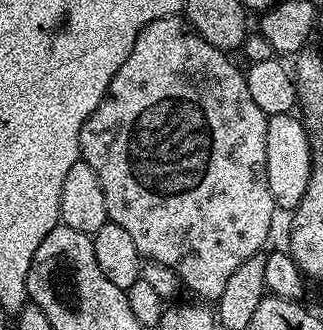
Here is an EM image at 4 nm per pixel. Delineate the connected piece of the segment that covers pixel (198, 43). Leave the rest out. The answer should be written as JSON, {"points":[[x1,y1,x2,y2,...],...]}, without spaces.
{"points":[[179,16,154,19,146,28,141,29,138,39,132,48,132,54,118,67,114,79,108,88,108,96,101,101,98,108,88,116,80,132,80,156,93,168,101,184,102,195,105,196,105,207,108,212,107,220,118,223,130,231,134,239,134,247,142,255,147,255,151,260,161,261,170,267,180,277,188,277,189,290,200,297,218,299,222,295,220,285,226,287,230,275,246,263,255,253,261,252,268,241,268,232,272,229,272,216,278,213,276,200,268,190,266,179,266,123,268,114,250,99,250,91,246,87,244,78,245,70,239,69,231,61,229,54,222,49,215,49,206,39,196,34,195,29,187,20]]}

